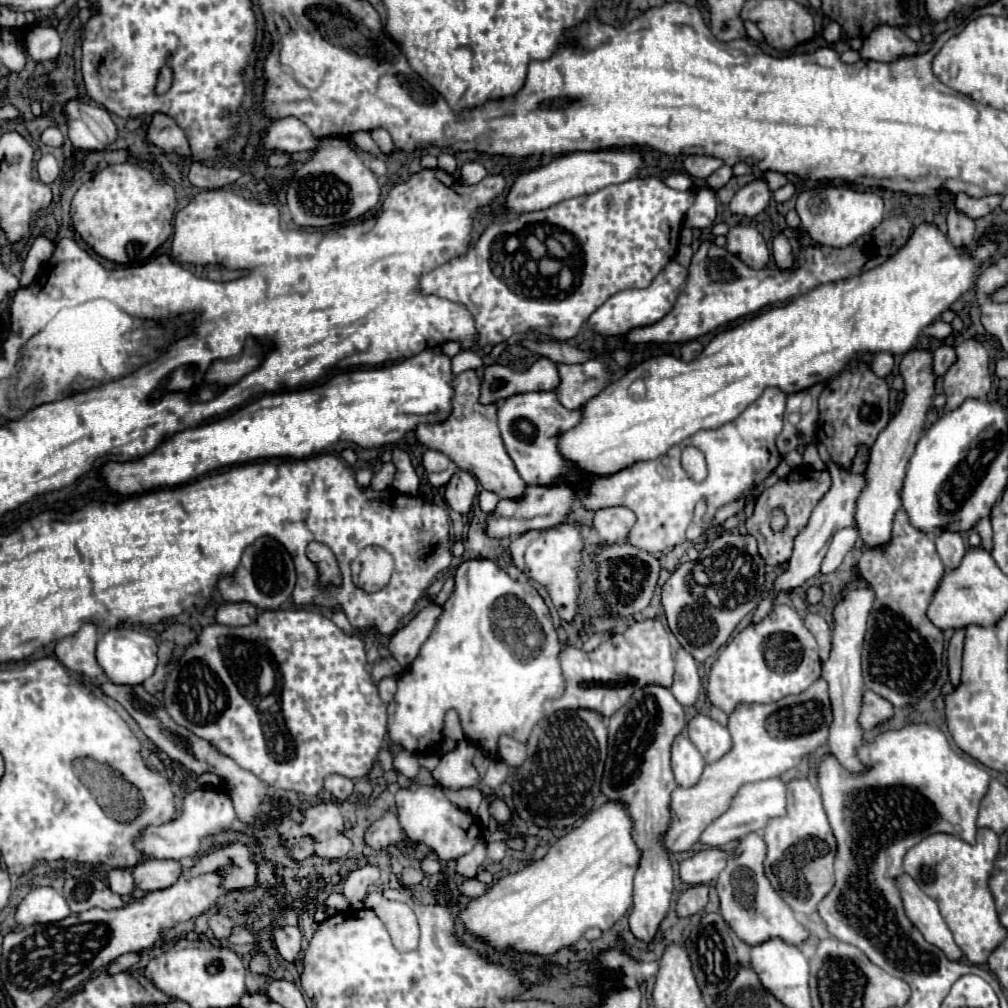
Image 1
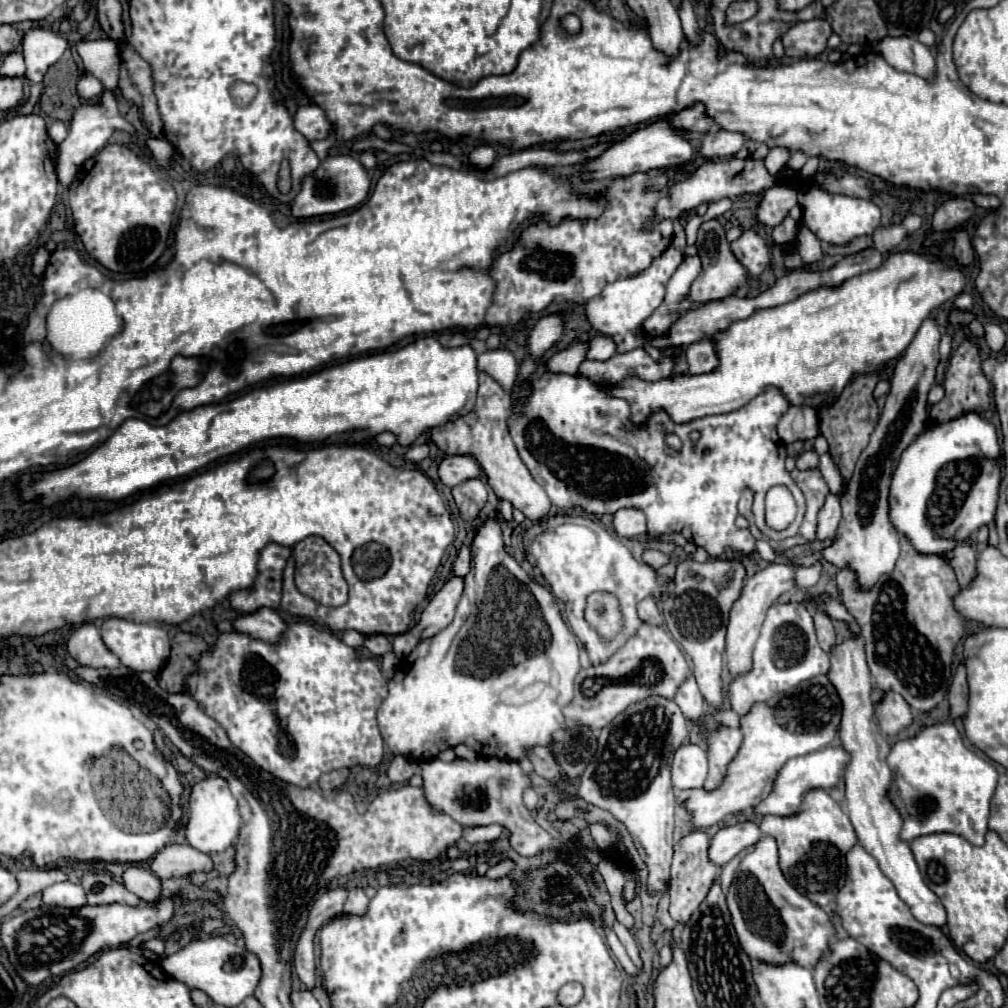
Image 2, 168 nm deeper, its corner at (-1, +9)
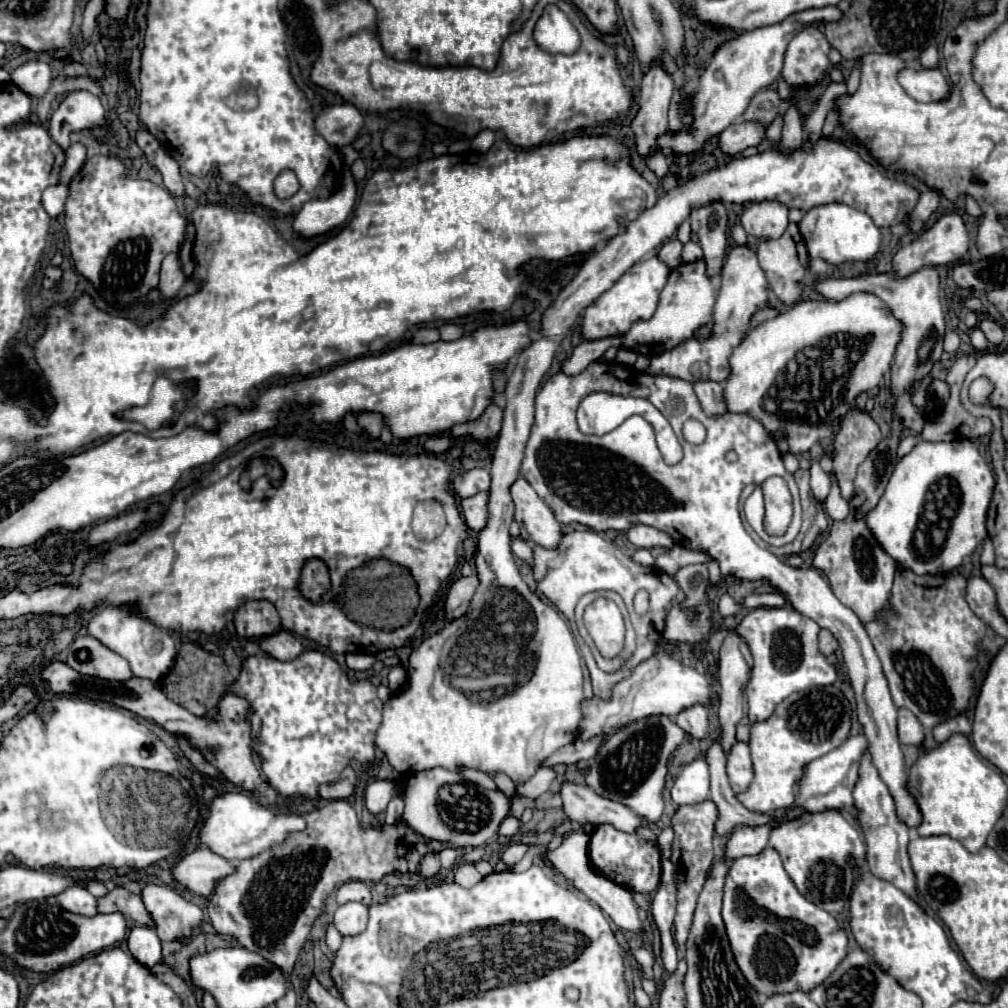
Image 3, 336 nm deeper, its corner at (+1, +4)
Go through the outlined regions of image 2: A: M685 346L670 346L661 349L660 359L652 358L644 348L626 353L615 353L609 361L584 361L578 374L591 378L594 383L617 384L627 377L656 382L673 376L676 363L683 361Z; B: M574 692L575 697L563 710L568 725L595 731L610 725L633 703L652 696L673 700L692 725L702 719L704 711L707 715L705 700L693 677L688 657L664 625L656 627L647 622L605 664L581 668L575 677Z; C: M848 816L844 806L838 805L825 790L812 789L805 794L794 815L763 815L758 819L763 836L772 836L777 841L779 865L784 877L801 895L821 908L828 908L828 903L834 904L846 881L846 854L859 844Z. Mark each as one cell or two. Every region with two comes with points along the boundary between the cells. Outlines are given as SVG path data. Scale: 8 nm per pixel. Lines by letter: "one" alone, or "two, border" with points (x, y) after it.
A: one
B: two, border (692, 676), (680, 686), (673, 696), (673, 700)
C: one

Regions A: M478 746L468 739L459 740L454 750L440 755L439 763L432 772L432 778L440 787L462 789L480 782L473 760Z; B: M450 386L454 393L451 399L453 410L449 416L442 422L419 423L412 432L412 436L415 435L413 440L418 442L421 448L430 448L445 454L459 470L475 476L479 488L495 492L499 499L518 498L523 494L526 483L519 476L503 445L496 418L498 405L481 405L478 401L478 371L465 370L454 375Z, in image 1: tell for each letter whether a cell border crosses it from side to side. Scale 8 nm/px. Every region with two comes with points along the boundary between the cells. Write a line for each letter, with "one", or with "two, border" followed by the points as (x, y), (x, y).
A: one
B: one

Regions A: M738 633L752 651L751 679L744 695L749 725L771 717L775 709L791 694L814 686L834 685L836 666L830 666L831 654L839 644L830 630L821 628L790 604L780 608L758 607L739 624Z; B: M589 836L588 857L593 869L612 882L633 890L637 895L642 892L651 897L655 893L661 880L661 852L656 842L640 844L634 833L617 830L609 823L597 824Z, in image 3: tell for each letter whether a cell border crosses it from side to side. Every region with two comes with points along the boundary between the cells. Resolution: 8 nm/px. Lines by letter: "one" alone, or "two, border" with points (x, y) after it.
A: two, border (820, 629), (817, 634), (818, 648), (829, 658)
B: one

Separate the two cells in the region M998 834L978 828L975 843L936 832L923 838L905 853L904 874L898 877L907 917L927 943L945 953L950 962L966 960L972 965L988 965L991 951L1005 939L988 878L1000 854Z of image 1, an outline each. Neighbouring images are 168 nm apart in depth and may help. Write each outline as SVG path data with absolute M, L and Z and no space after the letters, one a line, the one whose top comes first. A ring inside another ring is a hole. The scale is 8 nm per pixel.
M978 828L975 843L936 832L911 847L902 862L904 873L916 882L922 892L937 902L953 940L963 951L966 962L972 965L987 966L991 951L1006 935L988 886L996 856L1000 854L999 845L998 834L989 828Z
M905 873L898 877L898 884L907 917L925 941L943 951L950 962L965 960L963 951L953 940L951 930L941 916L937 902L922 892Z

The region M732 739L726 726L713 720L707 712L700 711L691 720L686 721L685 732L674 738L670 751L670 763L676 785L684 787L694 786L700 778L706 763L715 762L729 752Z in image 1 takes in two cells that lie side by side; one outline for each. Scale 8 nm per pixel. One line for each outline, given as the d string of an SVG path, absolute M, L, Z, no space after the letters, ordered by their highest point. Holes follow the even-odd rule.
M705 711L686 721L685 732L706 763L715 762L731 749L732 739L727 727L713 720Z
M686 732L674 738L670 751L670 763L676 785L694 786L706 765L701 752L689 741Z

